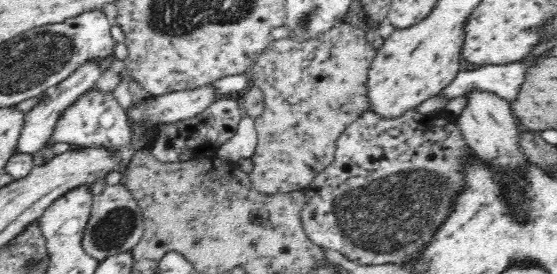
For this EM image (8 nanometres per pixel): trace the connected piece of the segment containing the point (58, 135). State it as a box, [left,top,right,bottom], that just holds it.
[51,90,140,183]

